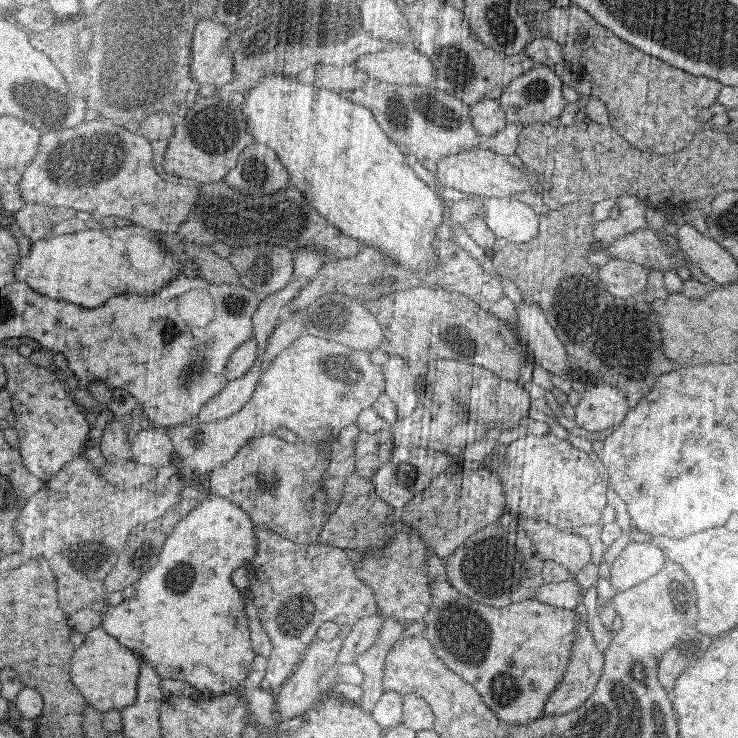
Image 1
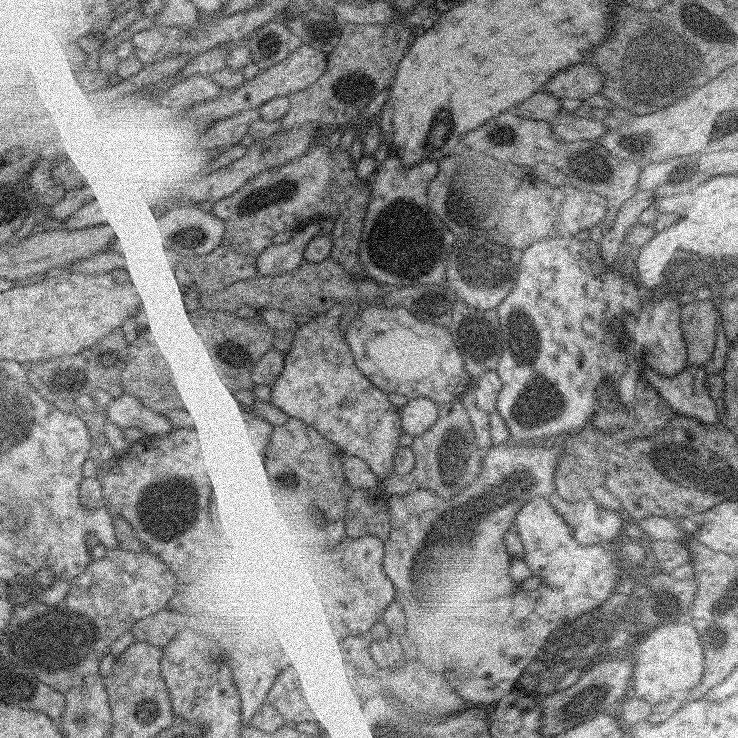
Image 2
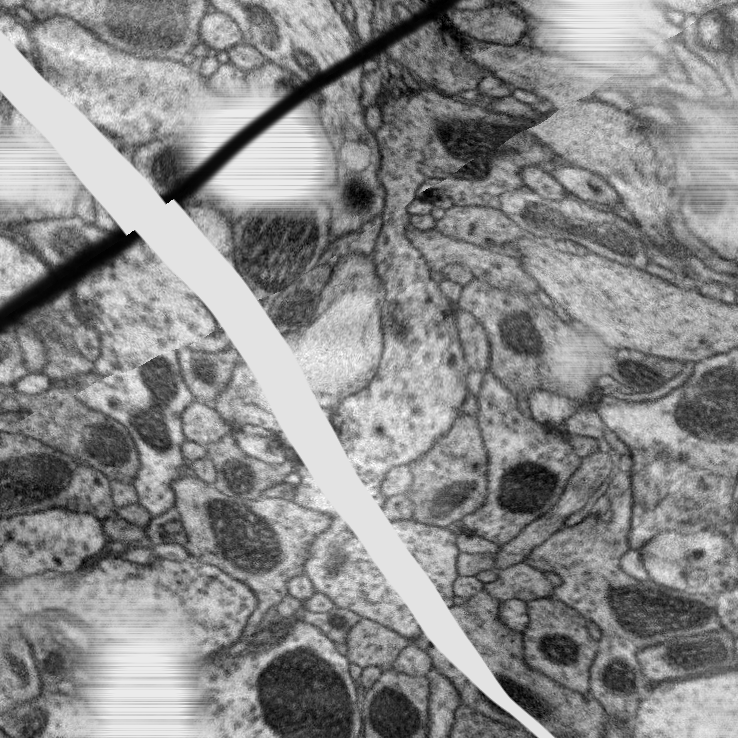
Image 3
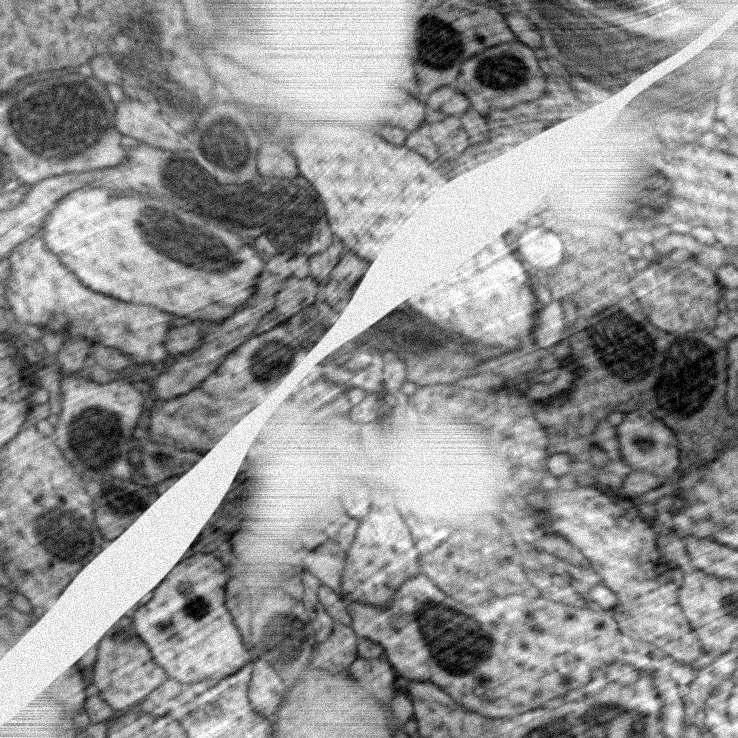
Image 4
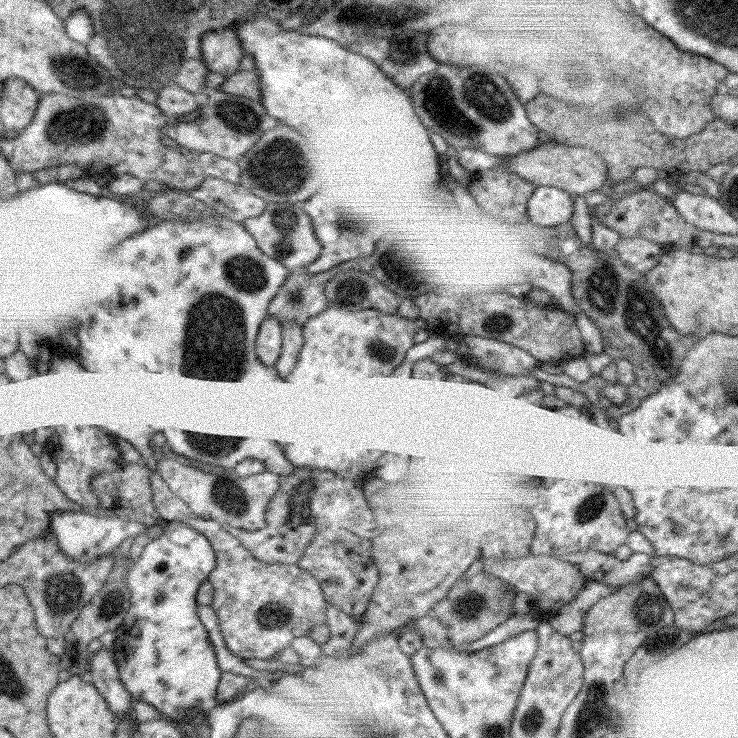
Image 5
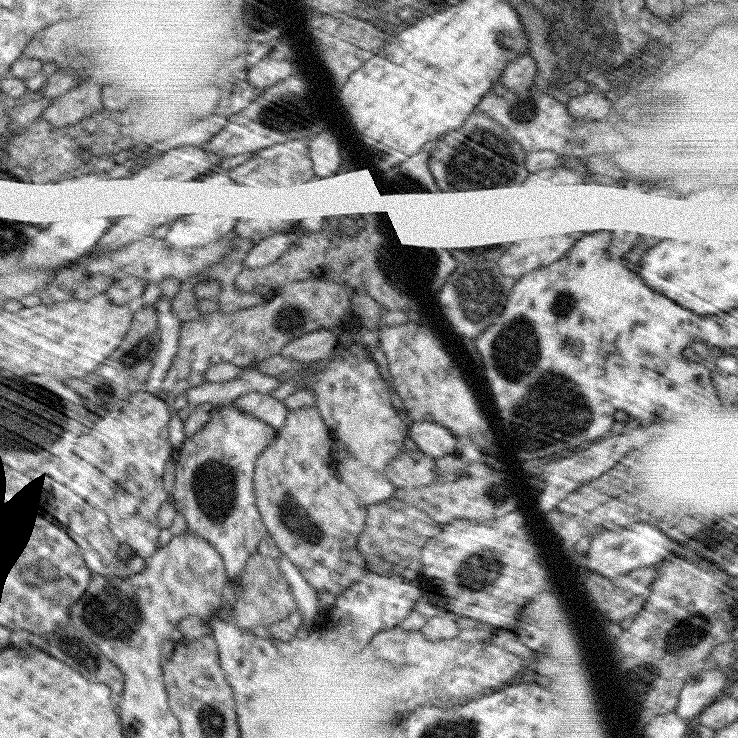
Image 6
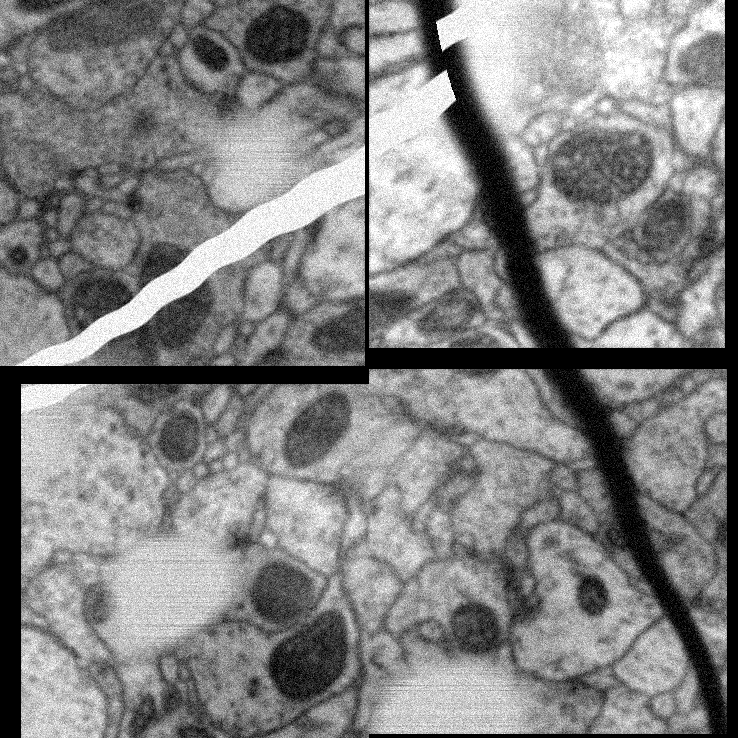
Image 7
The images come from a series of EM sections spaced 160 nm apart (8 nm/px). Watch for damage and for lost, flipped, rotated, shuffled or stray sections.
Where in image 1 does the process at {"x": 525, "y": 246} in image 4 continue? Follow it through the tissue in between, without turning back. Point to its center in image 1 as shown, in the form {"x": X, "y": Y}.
{"x": 510, "y": 220}

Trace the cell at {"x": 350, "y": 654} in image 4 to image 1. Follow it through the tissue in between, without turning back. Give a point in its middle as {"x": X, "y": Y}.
{"x": 295, "y": 697}

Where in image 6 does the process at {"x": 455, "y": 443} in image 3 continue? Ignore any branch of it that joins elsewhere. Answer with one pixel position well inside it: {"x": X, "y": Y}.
{"x": 303, "y": 507}

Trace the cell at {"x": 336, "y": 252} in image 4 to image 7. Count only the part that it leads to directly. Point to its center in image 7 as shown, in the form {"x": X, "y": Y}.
{"x": 475, "y": 269}

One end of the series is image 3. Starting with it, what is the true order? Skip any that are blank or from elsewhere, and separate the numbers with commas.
3, 2, 6, 5, 1, 7, 4

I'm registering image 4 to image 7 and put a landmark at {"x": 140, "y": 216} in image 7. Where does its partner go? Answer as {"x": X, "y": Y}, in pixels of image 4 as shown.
{"x": 634, "y": 269}

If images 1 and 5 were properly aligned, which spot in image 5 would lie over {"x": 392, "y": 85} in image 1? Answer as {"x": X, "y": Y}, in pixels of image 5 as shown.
{"x": 427, "y": 69}

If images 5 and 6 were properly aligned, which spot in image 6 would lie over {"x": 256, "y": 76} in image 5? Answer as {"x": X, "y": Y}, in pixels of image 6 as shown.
{"x": 470, "y": 87}

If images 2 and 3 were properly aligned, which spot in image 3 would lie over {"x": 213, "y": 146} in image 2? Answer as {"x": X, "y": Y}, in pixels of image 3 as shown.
{"x": 533, "y": 138}

